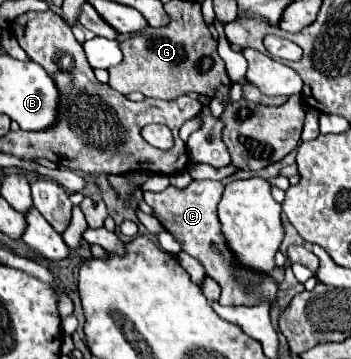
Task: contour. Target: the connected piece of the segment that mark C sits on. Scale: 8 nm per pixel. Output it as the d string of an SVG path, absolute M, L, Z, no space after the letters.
M193 180L185 190L179 190L175 186L167 186L161 192L145 192L145 202L153 208L153 216L161 222L165 230L169 230L173 236L179 236L183 240L183 250L197 258L205 270L207 276L211 276L219 286L221 286L221 306L231 306L231 304L257 304L259 300L275 300L277 294L277 284L271 276L251 276L251 272L243 272L243 268L235 270L235 260L231 260L231 252L227 252L227 246L223 244L223 234L219 232L219 218L217 218L217 204L223 194L223 184L215 180Z

